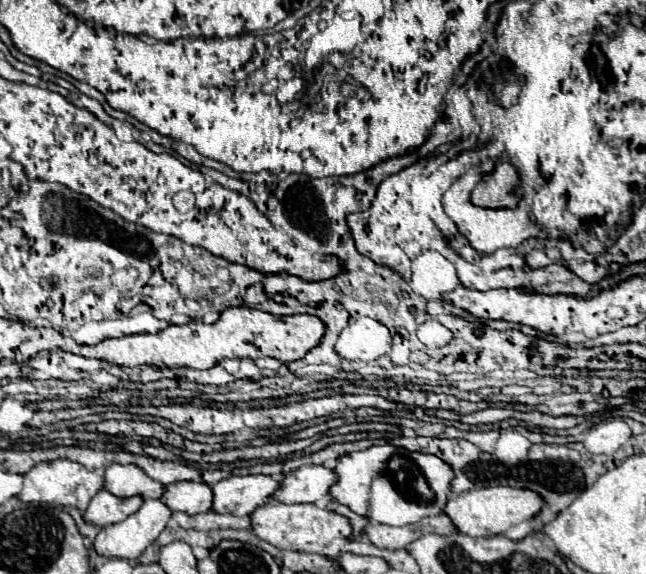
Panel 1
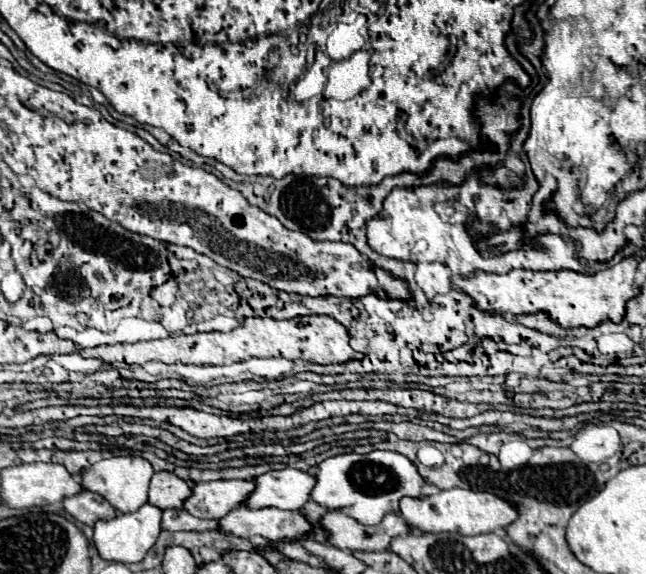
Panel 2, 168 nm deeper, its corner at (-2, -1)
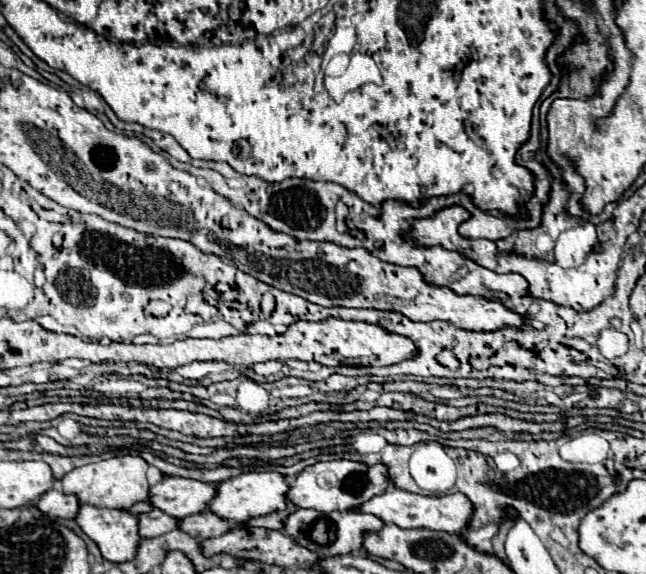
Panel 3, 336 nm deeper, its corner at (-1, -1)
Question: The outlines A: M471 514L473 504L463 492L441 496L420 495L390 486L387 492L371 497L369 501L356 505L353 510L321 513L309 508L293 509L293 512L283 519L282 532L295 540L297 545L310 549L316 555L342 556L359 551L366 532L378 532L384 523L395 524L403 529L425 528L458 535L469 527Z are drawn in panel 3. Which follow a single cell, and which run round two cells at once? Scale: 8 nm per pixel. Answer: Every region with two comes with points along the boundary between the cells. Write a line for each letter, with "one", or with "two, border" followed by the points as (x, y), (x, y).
A: two, border (351, 510), (374, 514), (384, 522)

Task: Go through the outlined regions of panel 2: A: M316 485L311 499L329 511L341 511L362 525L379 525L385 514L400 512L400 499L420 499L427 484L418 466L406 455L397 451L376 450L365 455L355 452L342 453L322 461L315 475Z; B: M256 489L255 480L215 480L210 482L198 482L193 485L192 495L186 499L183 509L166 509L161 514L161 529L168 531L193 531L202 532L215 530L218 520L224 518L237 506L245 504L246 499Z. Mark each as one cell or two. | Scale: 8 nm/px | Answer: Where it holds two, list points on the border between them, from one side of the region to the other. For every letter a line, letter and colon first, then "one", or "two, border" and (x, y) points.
A: one
B: two, border (183, 509), (193, 516), (215, 518), (217, 520)

